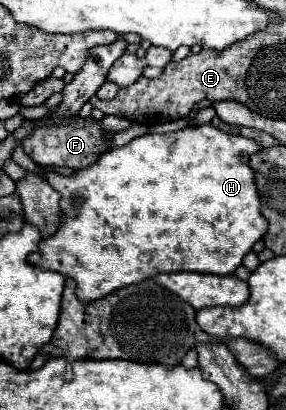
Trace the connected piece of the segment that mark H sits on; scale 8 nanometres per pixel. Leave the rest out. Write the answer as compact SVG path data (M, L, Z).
M198 125L198 127L184 127L180 131L172 131L172 133L164 133L164 135L142 135L132 139L128 145L120 147L120 149L110 149L106 153L102 153L102 157L90 165L88 169L76 171L74 175L58 175L54 171L46 171L44 177L46 181L50 181L50 185L60 193L60 209L64 213L64 221L58 227L58 231L50 237L50 239L42 239L40 247L34 255L28 257L28 261L40 269L50 269L50 271L58 271L66 277L72 277L76 281L76 295L80 301L90 303L94 299L102 299L106 295L110 295L116 289L122 289L126 285L134 285L140 281L146 281L158 273L172 273L172 271L196 271L196 273L210 273L210 275L232 275L240 265L244 255L254 247L256 241L260 241L268 229L268 221L262 217L260 211L260 197L258 197L258 189L256 189L256 173L254 169L242 161L242 155L248 153L258 153L262 149L262 145L254 139L242 137L242 135L228 135L212 125Z

